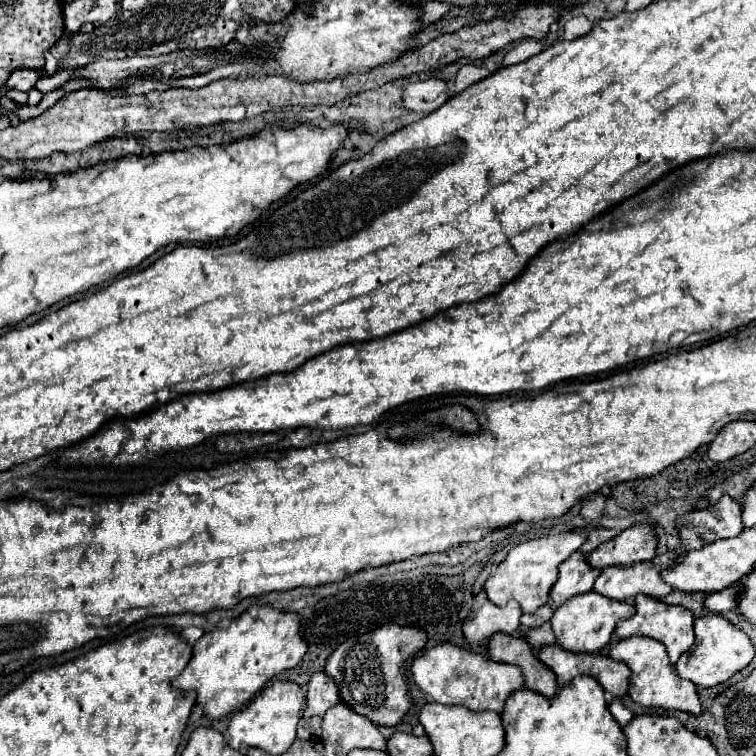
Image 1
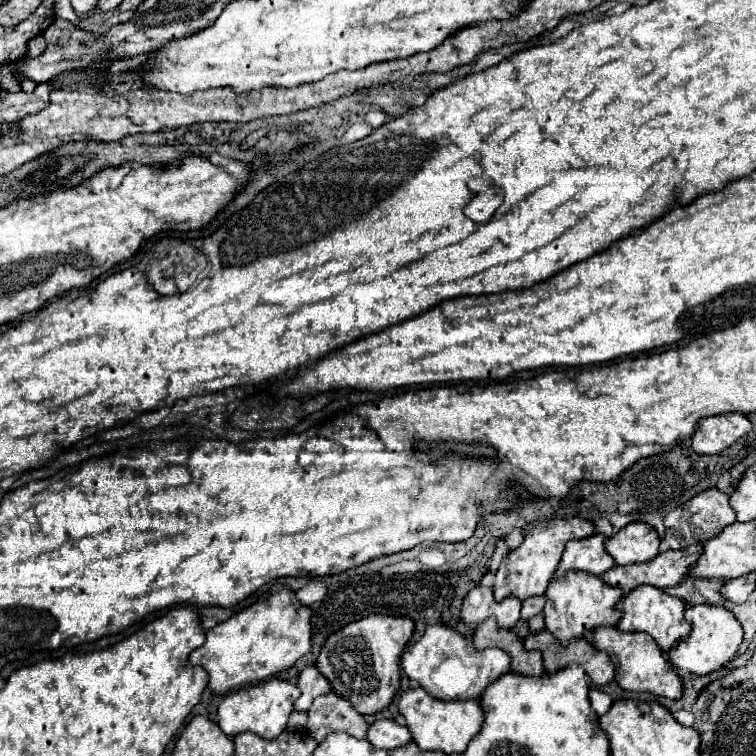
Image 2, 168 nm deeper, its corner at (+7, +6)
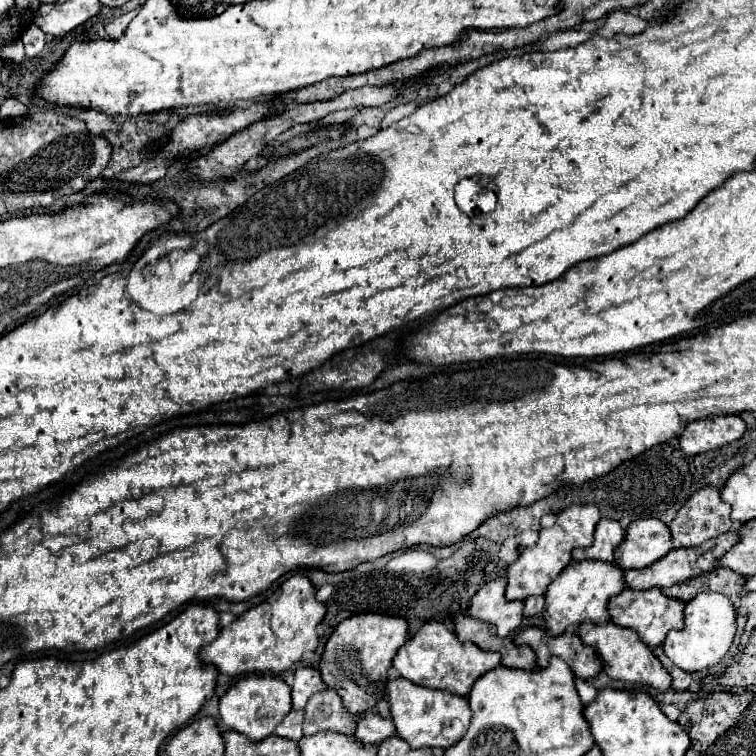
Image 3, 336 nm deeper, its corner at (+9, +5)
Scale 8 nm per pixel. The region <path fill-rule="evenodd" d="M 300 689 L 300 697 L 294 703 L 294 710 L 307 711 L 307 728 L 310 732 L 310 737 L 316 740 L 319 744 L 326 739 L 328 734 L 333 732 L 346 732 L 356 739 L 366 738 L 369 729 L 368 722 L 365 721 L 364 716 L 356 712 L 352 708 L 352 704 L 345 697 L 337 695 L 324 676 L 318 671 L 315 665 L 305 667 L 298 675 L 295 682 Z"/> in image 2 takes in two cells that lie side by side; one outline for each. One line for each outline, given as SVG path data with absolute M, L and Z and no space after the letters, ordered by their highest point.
M315 665L305 667L298 675L295 683L301 692L300 697L294 703L294 710L296 711L308 712L316 697L327 695L333 690L330 682L324 678Z
M334 690L316 697L307 713L306 730L319 744L333 732L346 732L356 739L366 738L369 724L364 716L352 708L348 699L337 695Z

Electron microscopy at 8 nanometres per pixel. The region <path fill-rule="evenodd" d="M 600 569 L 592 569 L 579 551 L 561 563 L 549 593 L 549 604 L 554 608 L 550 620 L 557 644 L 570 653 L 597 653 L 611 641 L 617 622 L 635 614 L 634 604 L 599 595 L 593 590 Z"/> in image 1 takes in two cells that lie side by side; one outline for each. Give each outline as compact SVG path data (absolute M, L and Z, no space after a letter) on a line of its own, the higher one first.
M579 551L572 553L558 569L557 580L549 593L550 606L557 610L572 597L593 590L599 574L600 569L589 567L586 558Z
M594 590L576 595L554 610L550 620L557 644L570 653L597 653L611 641L617 622L635 614L634 604L599 595Z

